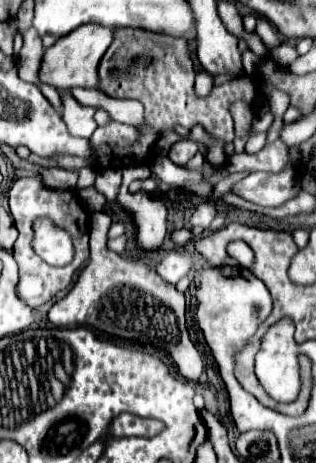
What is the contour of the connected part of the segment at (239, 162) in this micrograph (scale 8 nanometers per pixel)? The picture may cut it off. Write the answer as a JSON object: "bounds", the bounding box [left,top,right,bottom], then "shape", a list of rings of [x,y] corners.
{"bounds":[226,139,288,173],"shape":[[[280,139],[270,143],[270,145],[264,145],[264,149],[260,149],[258,153],[254,155],[246,155],[246,153],[240,153],[240,155],[232,155],[226,163],[226,169],[228,171],[244,171],[244,169],[250,169],[250,171],[270,171],[270,173],[278,173],[284,169],[286,161],[288,161],[288,149]]]}

